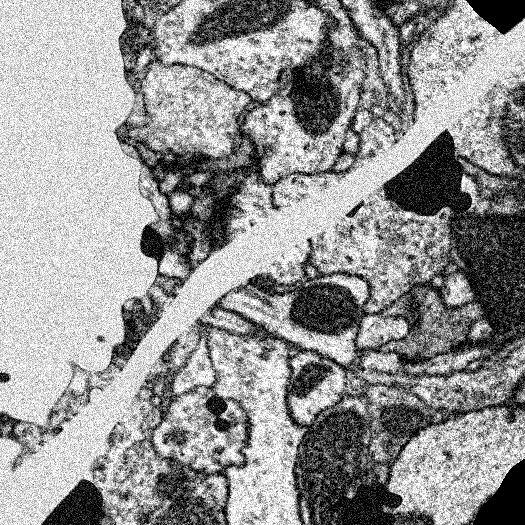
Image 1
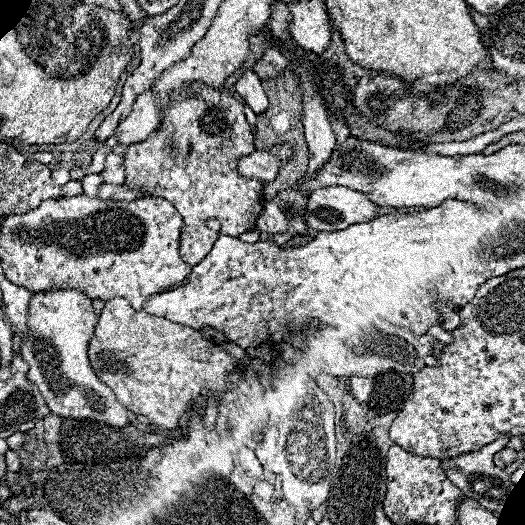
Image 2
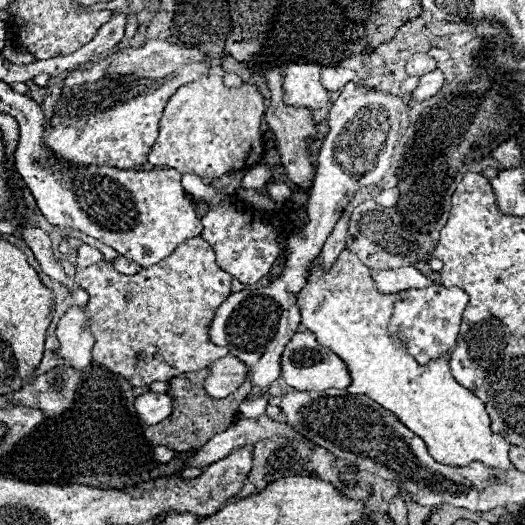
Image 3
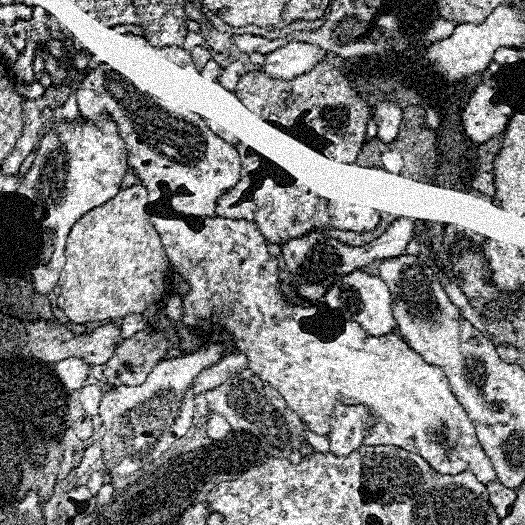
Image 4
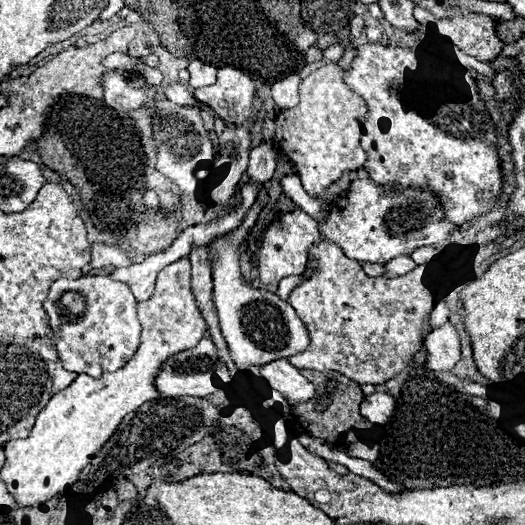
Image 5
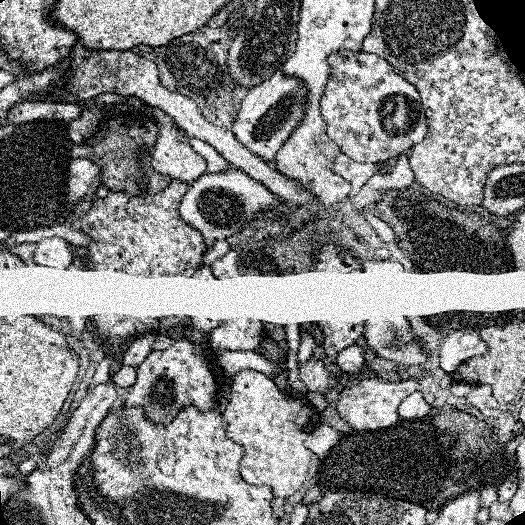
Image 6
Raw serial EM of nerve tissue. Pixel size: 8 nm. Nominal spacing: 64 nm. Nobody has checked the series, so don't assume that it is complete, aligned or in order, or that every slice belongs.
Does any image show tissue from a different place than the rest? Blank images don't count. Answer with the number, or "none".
none

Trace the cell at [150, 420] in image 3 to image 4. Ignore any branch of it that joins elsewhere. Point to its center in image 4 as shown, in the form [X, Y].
[387, 115]

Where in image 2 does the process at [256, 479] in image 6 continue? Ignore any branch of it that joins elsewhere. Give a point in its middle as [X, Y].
[158, 367]

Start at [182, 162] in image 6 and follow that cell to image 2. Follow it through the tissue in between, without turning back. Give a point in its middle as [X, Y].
[264, 166]

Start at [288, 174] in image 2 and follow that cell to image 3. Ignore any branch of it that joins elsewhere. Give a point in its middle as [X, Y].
[196, 417]

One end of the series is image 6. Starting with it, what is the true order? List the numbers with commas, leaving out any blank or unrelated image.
6, 5, 1, 3, 4, 2

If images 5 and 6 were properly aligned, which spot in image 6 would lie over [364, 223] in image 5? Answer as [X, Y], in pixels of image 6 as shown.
[189, 376]

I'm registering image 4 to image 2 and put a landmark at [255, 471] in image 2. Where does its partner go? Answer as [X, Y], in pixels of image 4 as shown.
[91, 409]

